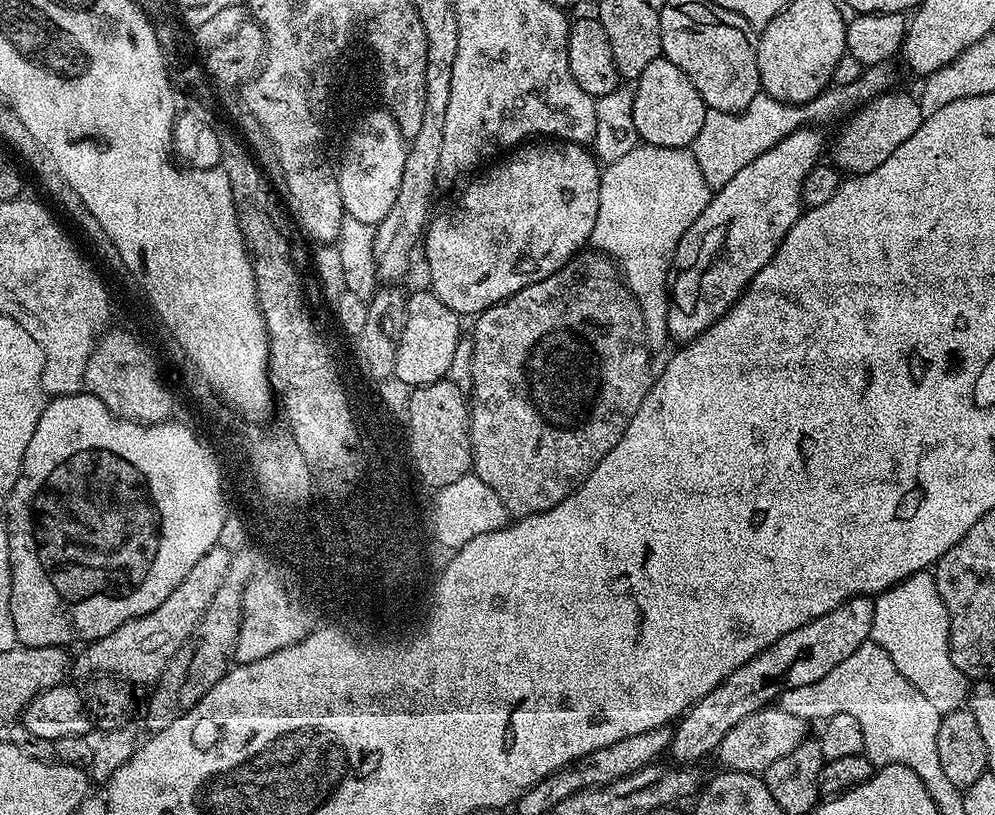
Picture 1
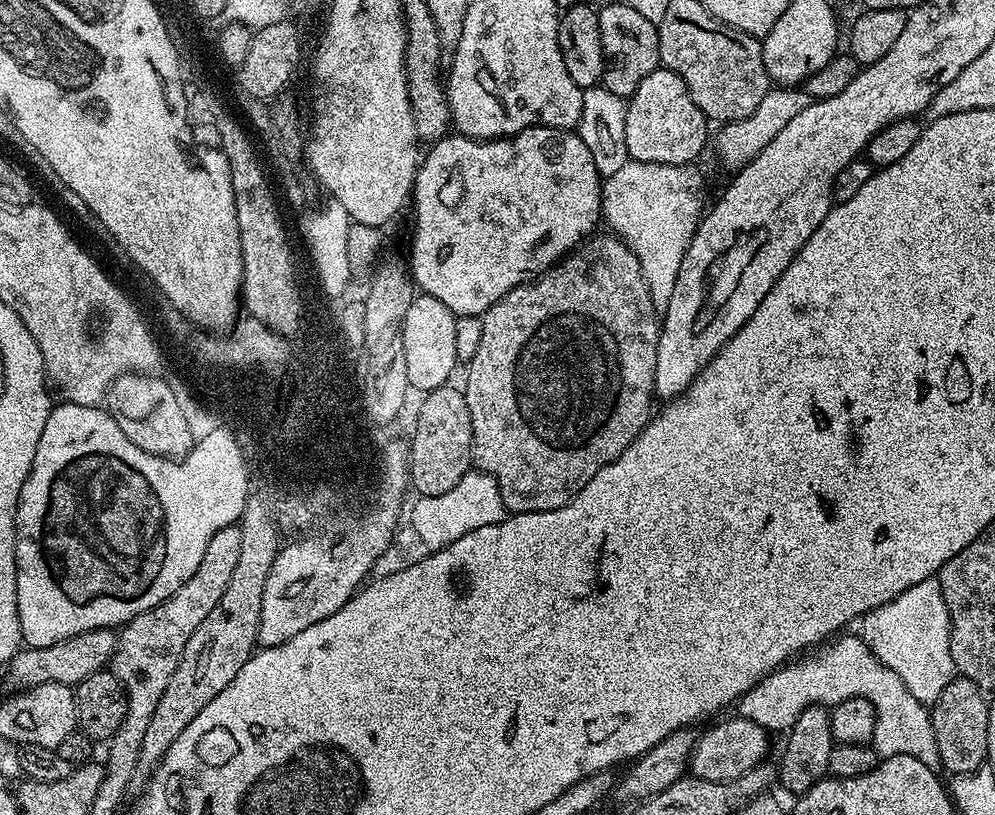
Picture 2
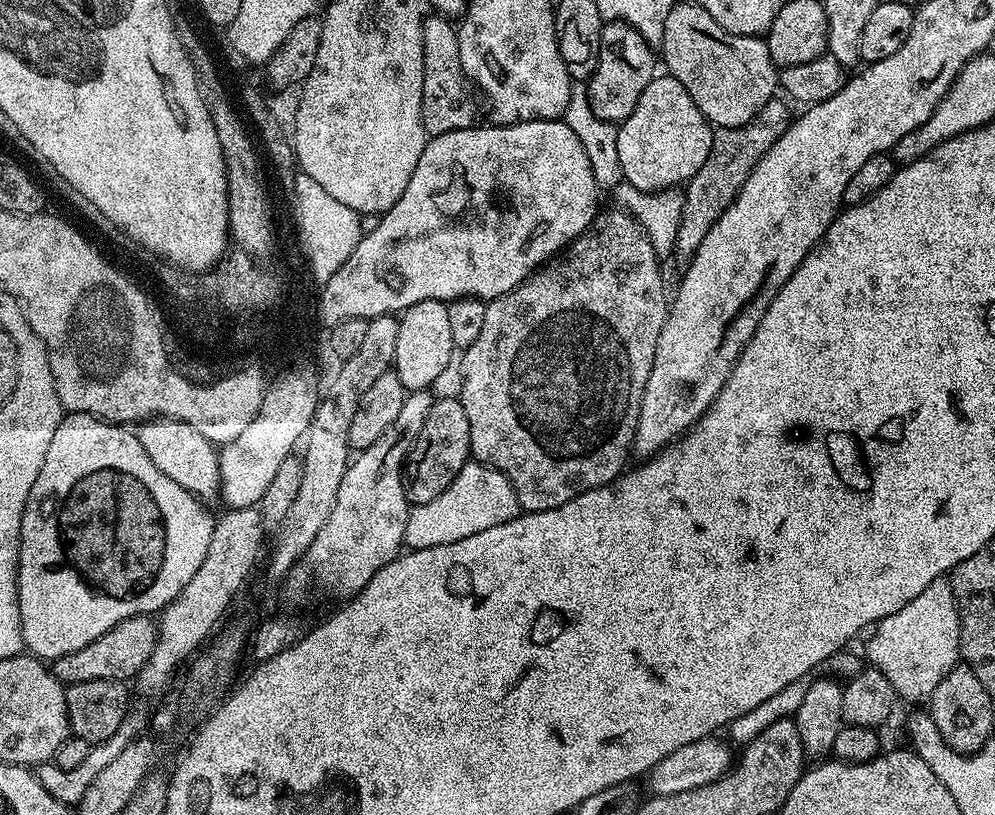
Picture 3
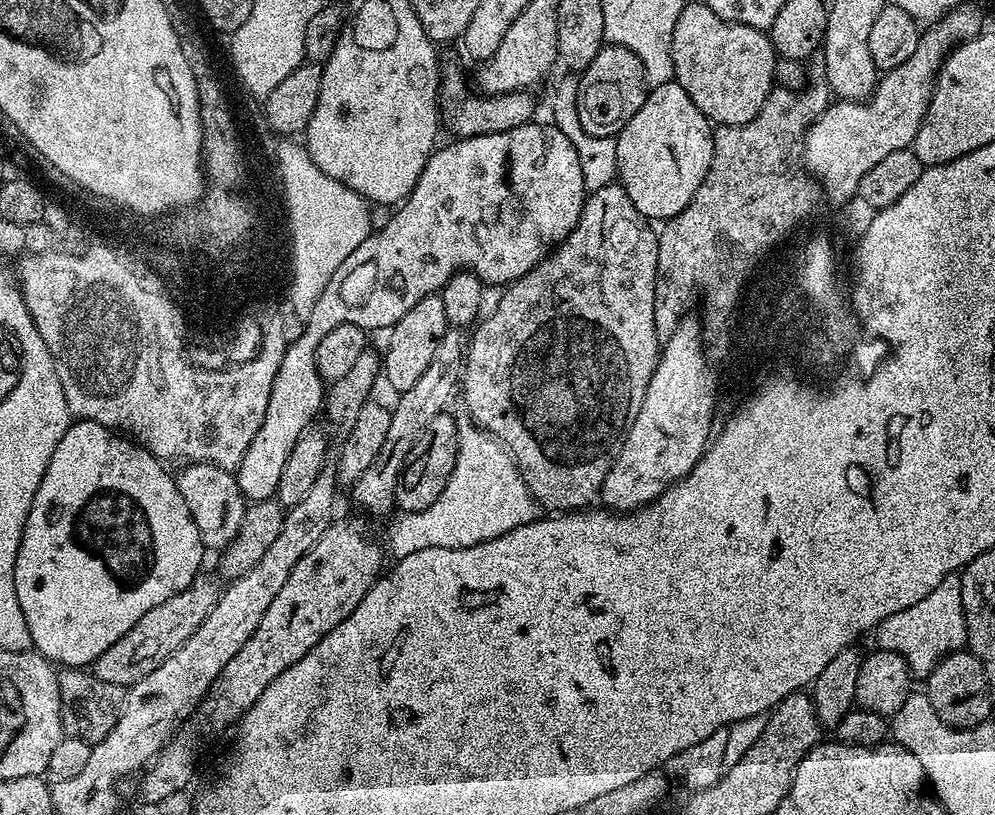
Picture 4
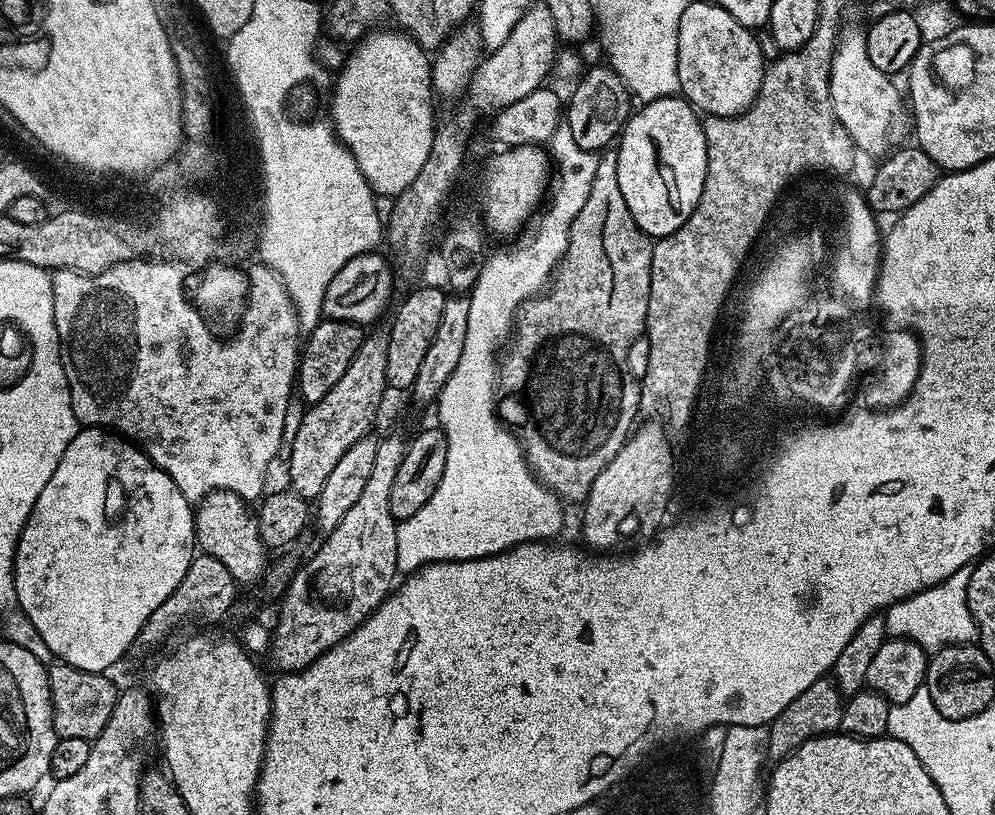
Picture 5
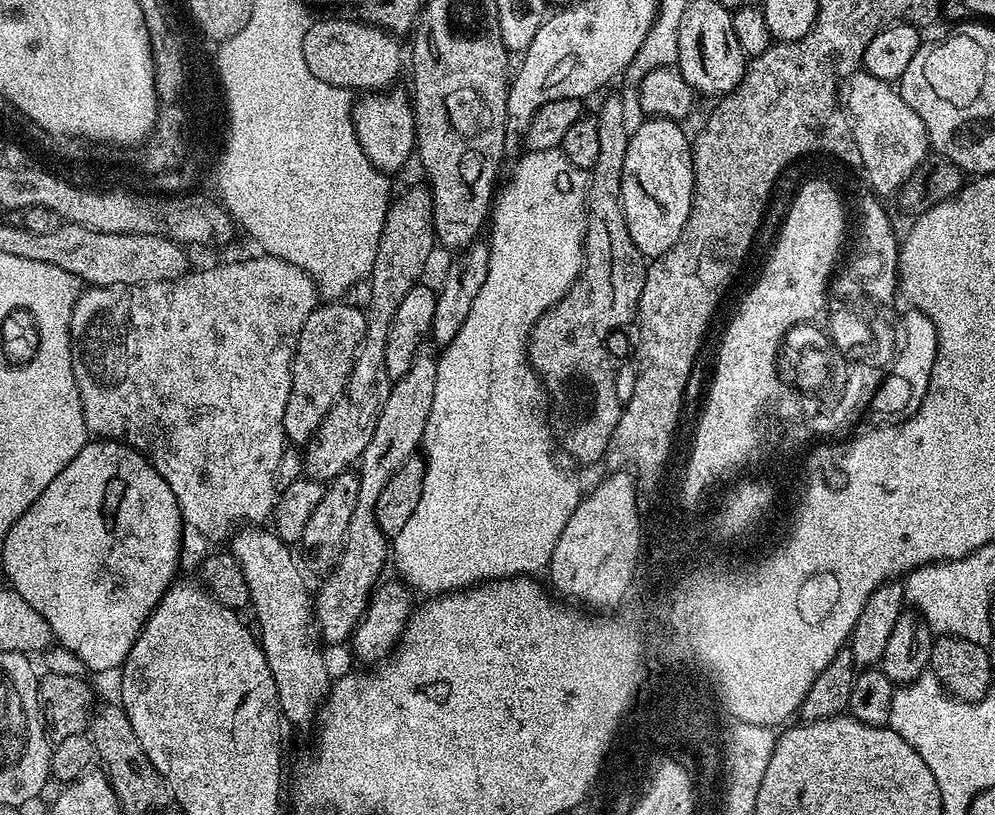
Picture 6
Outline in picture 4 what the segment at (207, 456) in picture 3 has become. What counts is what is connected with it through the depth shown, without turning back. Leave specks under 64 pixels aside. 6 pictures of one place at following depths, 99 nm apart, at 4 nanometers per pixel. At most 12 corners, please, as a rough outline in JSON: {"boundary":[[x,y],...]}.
{"boundary":[[185,463],[174,479],[205,549],[242,526],[235,475]]}

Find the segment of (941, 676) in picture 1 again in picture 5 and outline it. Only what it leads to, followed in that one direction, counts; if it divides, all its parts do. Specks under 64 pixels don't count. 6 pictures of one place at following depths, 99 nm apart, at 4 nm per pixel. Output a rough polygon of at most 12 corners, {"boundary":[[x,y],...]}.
{"boundary":[[971,567],[892,604],[889,637],[931,654],[977,639]]}

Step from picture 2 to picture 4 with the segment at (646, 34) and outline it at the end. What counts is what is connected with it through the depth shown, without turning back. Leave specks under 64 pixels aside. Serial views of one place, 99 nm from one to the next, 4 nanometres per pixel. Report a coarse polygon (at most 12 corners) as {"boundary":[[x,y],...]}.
{"boundary":[[605,43],[579,73],[590,135],[615,137],[650,83],[636,52]]}

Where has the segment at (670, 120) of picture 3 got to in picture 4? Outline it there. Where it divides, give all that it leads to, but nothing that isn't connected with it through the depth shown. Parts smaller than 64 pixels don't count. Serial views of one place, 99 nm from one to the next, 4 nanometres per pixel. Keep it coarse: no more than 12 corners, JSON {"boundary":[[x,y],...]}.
{"boundary":[[655,85],[615,137],[618,182],[645,220],[686,210],[713,125]]}

